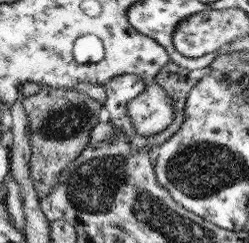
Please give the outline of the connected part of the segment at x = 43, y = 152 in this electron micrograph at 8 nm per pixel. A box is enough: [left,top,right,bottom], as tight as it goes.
[21,86,103,199]

